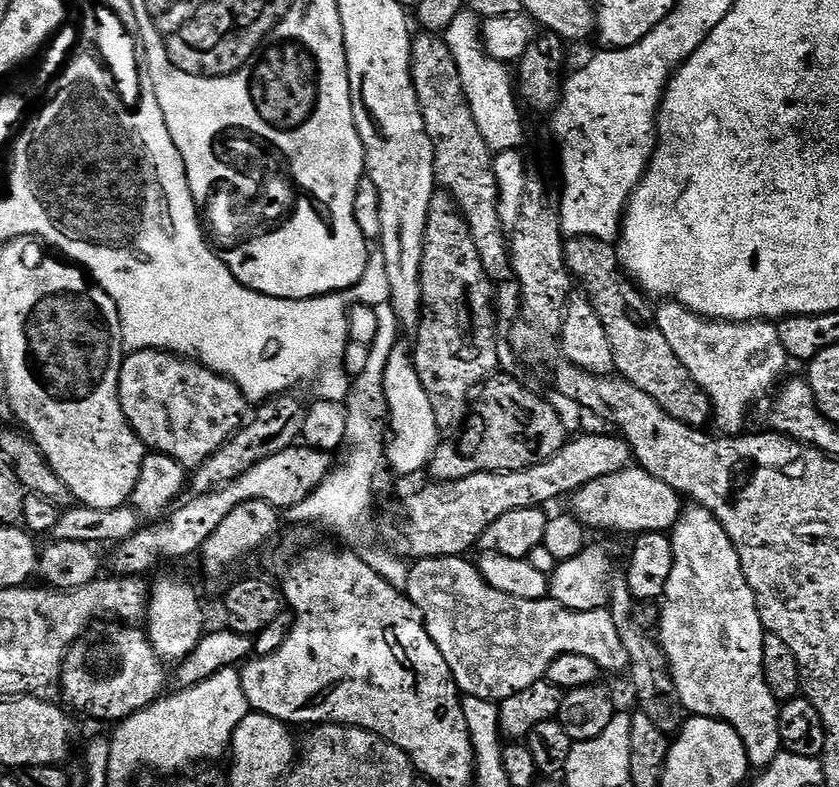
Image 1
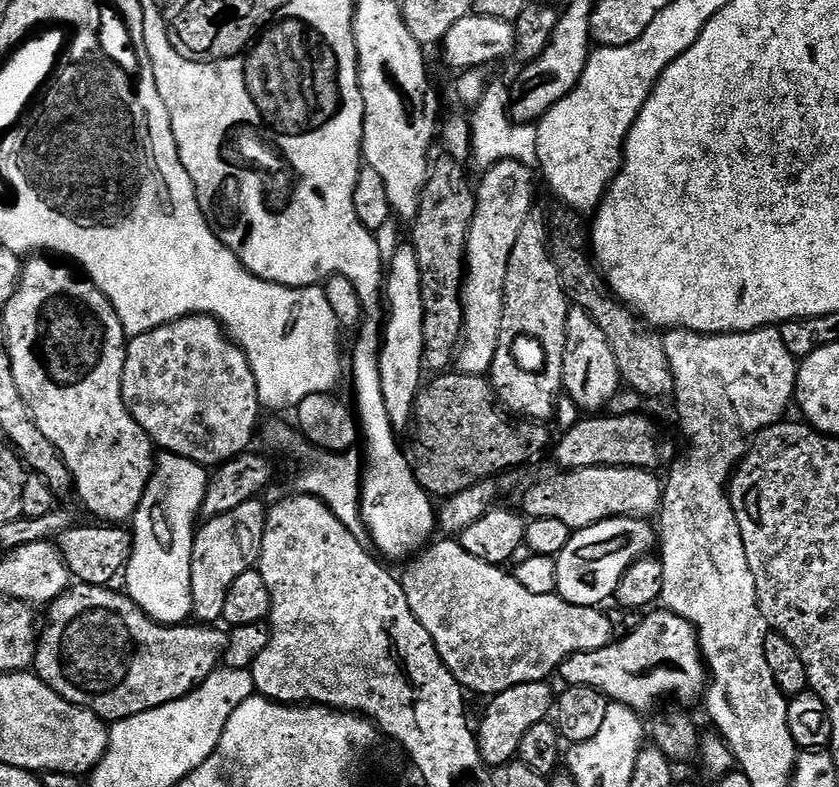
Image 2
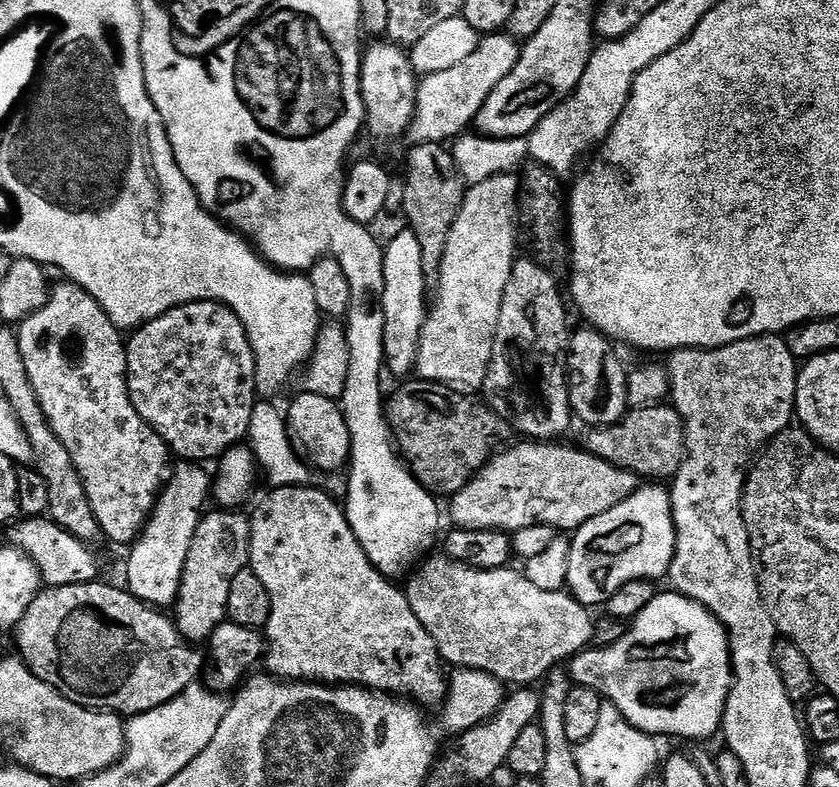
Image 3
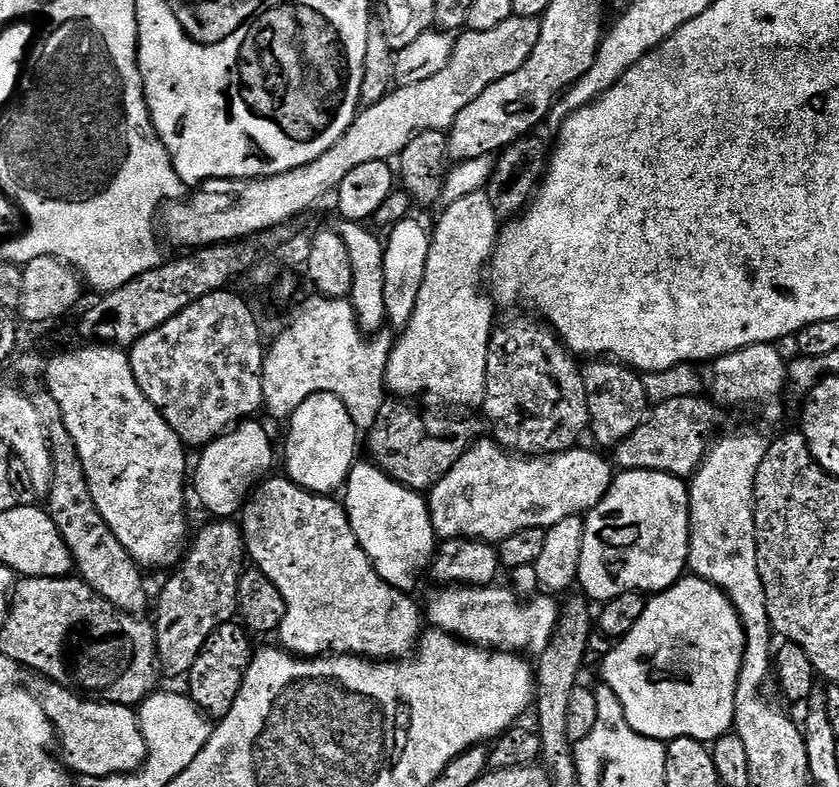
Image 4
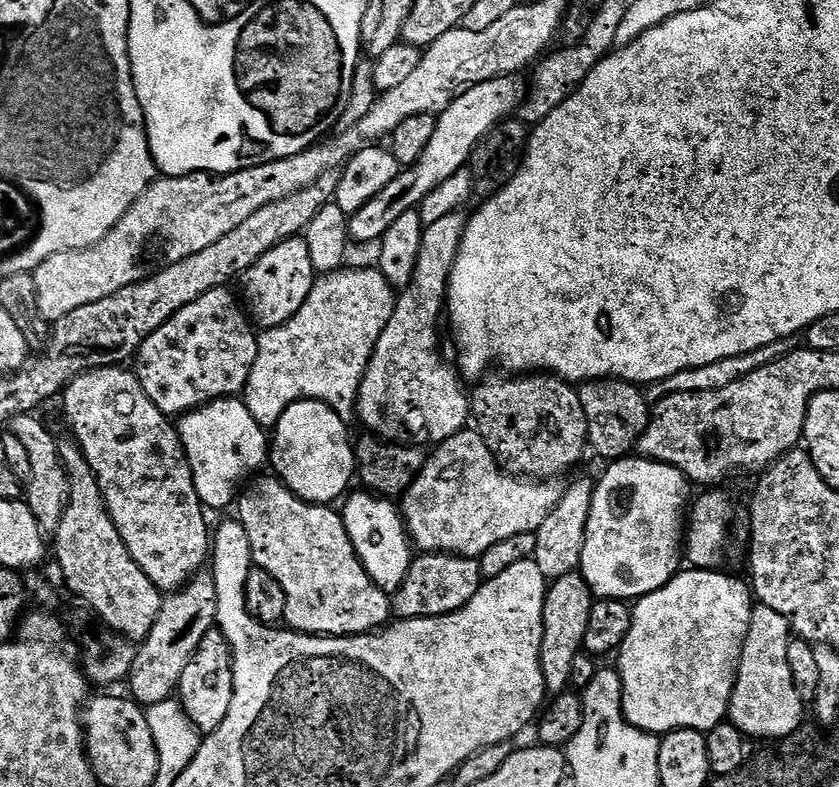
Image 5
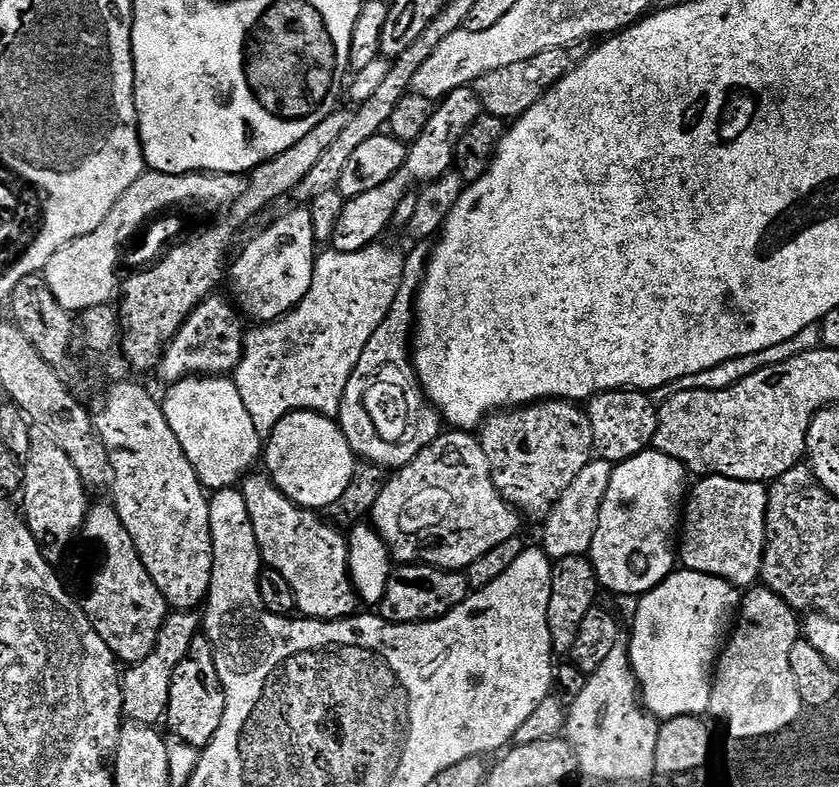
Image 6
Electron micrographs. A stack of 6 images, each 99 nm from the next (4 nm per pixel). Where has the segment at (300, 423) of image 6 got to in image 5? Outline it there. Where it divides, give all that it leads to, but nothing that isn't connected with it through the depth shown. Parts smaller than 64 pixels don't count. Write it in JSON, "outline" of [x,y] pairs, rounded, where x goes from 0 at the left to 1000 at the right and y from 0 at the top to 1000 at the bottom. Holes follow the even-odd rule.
{"outline":[[[350,511],[338,522],[322,554],[323,598],[358,635],[387,643],[400,638],[396,635],[404,637],[416,624],[415,614],[422,610],[424,597],[424,576],[421,560],[415,560],[415,544],[411,534],[384,511]]]}

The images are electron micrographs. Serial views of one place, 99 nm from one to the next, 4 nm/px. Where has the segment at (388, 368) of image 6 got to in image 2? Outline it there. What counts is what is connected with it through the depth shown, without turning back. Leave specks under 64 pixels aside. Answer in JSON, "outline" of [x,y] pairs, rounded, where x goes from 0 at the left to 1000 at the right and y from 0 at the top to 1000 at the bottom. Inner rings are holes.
{"outline":[[[615,203],[590,208],[576,222],[566,240],[567,271],[563,286],[558,288],[555,344],[551,362],[553,426],[541,454],[541,463],[554,478],[580,479],[586,470],[598,419],[601,365],[608,318],[613,318],[613,307],[617,307],[617,292],[622,292],[631,269],[635,268],[636,259],[634,259],[635,220],[623,213]]]}

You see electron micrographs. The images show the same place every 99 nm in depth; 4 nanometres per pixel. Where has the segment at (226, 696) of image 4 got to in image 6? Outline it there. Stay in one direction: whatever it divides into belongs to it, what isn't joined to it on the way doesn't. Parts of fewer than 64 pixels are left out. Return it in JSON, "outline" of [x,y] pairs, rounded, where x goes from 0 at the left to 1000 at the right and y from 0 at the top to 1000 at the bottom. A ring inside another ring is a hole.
{"outline":[[[240,806],[226,816],[226,826],[217,841],[212,841],[212,851],[207,851],[207,861],[203,867],[203,892],[198,921],[206,930],[209,939],[229,950],[242,953],[260,933],[260,922],[265,922],[265,907],[269,897],[267,873],[260,861],[260,851],[255,846],[253,822],[248,809]]]}

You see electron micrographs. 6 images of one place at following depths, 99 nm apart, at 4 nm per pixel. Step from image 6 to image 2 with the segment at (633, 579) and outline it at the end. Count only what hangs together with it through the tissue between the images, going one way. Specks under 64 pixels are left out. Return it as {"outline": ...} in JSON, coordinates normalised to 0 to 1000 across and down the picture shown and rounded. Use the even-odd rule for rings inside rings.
{"outline":[[[729,656],[712,666],[704,666],[702,671],[683,675],[679,689],[675,689],[675,699],[670,699],[667,705],[662,708],[665,756],[684,770],[698,770],[700,773],[720,770],[723,762],[728,764],[737,750],[737,740],[741,740],[741,729],[746,729],[752,717],[768,710],[783,695],[783,672],[778,667],[776,671],[772,666],[776,665],[768,658]]]}

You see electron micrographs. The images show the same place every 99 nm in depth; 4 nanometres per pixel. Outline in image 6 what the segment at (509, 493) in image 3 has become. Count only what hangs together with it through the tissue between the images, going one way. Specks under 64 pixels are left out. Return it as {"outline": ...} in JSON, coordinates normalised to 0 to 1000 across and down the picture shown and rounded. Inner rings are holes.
{"outline":[[[558,546],[526,548],[524,555],[509,564],[503,572],[503,577],[498,577],[498,582],[493,582],[484,592],[471,596],[459,609],[455,625],[451,628],[451,635],[446,638],[441,652],[442,670],[447,671],[449,679],[458,686],[458,693],[462,695],[462,705],[467,708],[473,718],[510,717],[514,722],[528,722],[532,727],[555,724],[561,717],[570,714],[570,709],[574,709],[574,704],[580,704],[583,699],[589,699],[589,694],[595,694],[597,689],[603,689],[603,684],[613,684],[621,680],[620,661],[622,662],[621,652],[616,651],[609,640],[602,638],[598,628],[594,628],[584,602],[584,587],[579,587],[579,572],[574,572],[571,558]]]}

